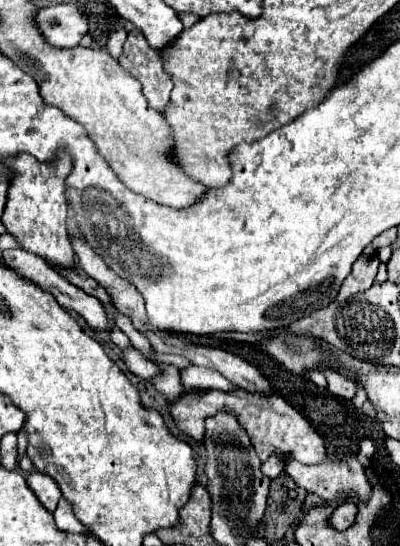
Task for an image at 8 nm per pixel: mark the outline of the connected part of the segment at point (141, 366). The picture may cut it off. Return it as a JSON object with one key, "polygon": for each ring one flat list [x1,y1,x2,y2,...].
{"polygon":[[135,348,125,350,125,364,127,364,127,370,131,370,135,376,139,376,143,380,151,380,161,374,161,368,155,362,151,362,149,358,145,358]]}

